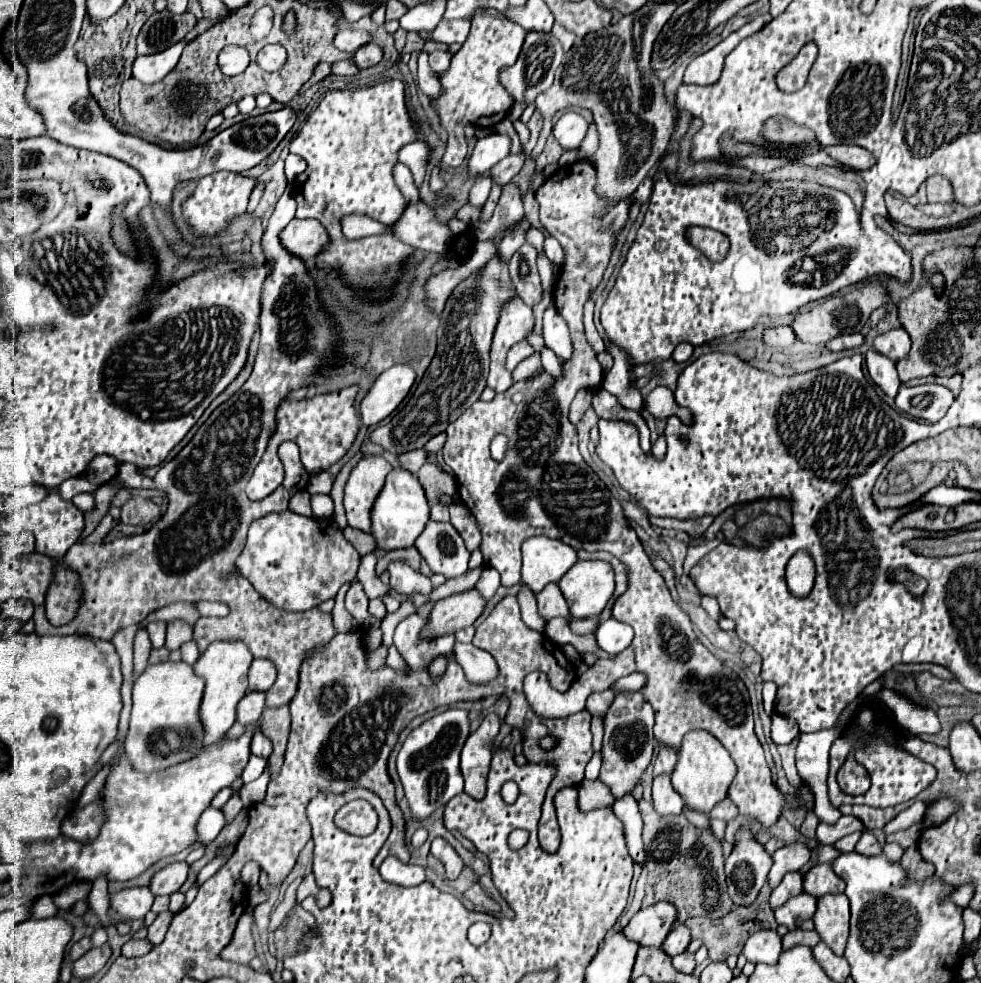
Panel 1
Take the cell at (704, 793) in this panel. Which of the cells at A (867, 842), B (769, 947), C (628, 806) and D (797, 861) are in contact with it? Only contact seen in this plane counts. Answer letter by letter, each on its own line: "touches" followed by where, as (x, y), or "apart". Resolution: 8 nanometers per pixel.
A: apart
B: apart
C: apart
D: apart

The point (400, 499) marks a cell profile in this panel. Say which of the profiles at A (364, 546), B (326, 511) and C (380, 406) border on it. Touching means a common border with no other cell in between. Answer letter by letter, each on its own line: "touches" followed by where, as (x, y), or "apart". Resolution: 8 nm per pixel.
A: touches (374, 539)
B: apart
C: apart

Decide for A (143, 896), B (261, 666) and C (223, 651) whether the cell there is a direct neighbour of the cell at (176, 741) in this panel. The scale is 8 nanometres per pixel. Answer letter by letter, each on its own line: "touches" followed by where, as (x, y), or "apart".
A: apart
B: apart
C: touches (200, 705)

